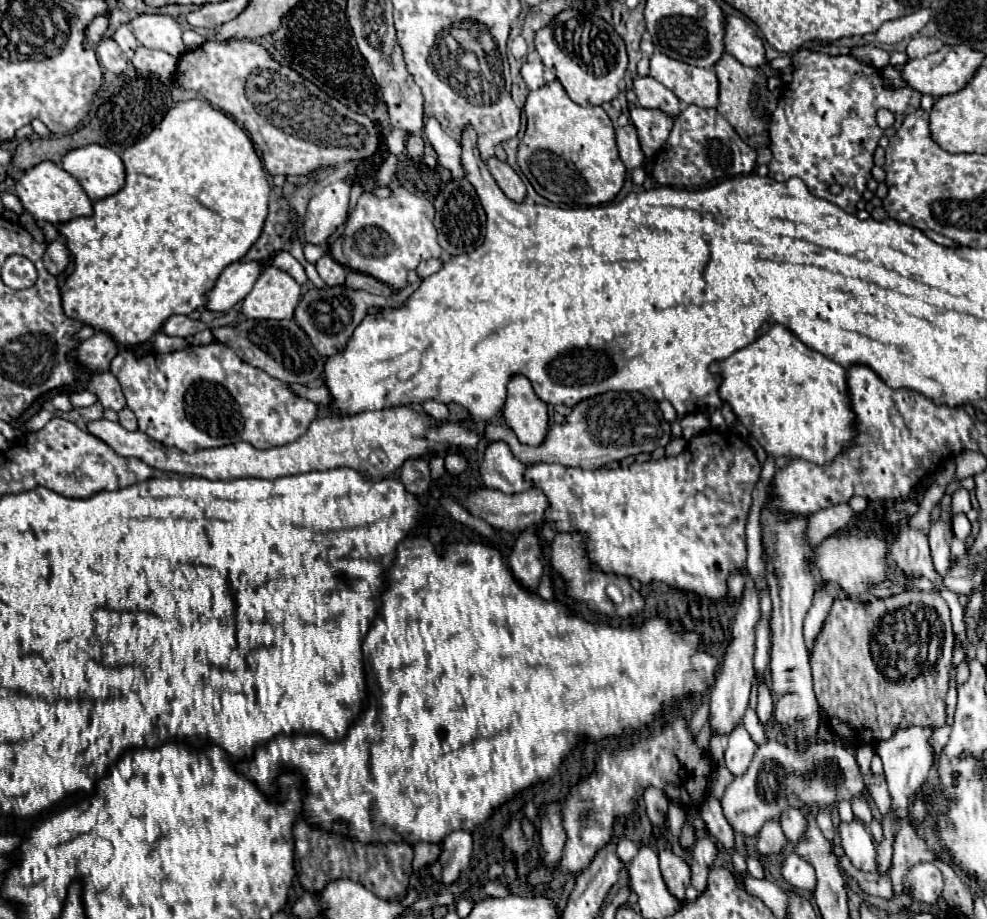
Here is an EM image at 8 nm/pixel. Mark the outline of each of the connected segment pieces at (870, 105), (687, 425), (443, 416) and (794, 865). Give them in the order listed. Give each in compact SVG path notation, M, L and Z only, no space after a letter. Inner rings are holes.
M799 49L793 53L791 63L795 63L793 81L779 99L769 125L769 147L773 151L769 175L777 181L797 175L813 195L835 203L847 213L855 213L855 203L871 177L877 141L885 135L875 121L875 113L883 107L889 109L897 117L895 127L899 127L909 113L921 107L921 93L909 89L909 85L887 87L879 69L859 63L853 55L833 57ZM837 183L843 191L833 195L829 187Z
M689 413L681 419L681 427L683 427L683 437L689 441L691 437L705 433L711 429L709 425L709 417L705 413Z
M427 401L427 403L423 405L423 409L425 409L425 411L427 411L435 421L447 421L447 417L449 417L447 405L437 403L437 401Z
M797 855L785 857L781 871L783 871L783 877L799 891L813 891L817 885L813 866Z

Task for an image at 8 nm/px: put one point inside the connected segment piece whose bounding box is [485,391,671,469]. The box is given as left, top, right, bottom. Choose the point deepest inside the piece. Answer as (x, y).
(606, 428)

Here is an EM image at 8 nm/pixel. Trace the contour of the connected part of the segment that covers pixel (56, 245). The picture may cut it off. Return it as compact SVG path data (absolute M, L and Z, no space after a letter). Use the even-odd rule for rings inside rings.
M61 239L57 241L51 241L45 249L45 255L43 255L43 263L47 267L47 271L55 277L59 277L59 273L63 273L63 269L67 267L69 263L69 253L67 253L67 247Z

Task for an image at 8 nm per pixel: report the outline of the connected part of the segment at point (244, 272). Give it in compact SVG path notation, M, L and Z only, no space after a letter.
M235 261L223 269L215 287L207 293L205 307L211 311L229 311L239 303L255 285L263 271L261 261Z

